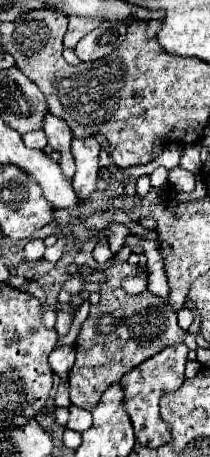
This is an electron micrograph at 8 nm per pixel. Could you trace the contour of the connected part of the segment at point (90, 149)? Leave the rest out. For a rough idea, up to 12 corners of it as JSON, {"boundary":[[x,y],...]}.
{"boundary":[[72,138],[72,186],[86,200],[96,192],[100,144]]}

